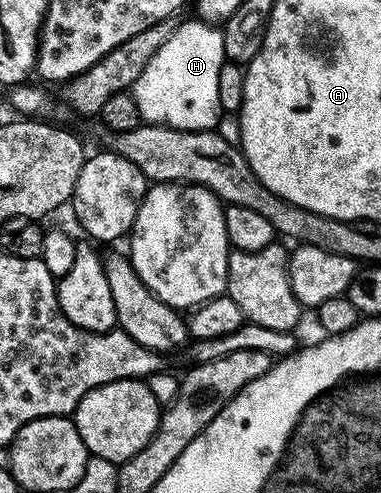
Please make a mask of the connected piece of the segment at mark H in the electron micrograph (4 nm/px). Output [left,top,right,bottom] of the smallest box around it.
[132,17,227,131]

